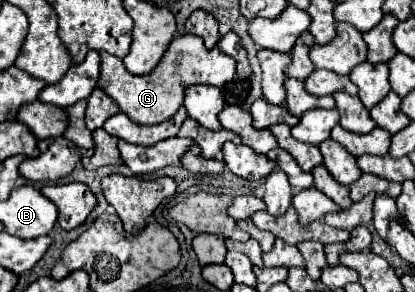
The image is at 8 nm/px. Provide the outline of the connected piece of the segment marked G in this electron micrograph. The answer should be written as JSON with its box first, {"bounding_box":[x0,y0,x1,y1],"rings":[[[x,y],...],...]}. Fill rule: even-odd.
{"bounding_box":[98,35,236,125],"rings":[[[196,35],[174,37],[168,51],[162,57],[162,63],[152,73],[142,77],[128,73],[122,59],[110,53],[104,53],[100,57],[102,57],[102,71],[100,71],[98,87],[108,97],[112,97],[134,123],[140,125],[158,125],[174,117],[176,111],[184,105],[184,91],[190,85],[204,83],[204,85],[222,87],[236,77],[236,61],[224,55],[218,47],[206,49],[202,39]]]}

